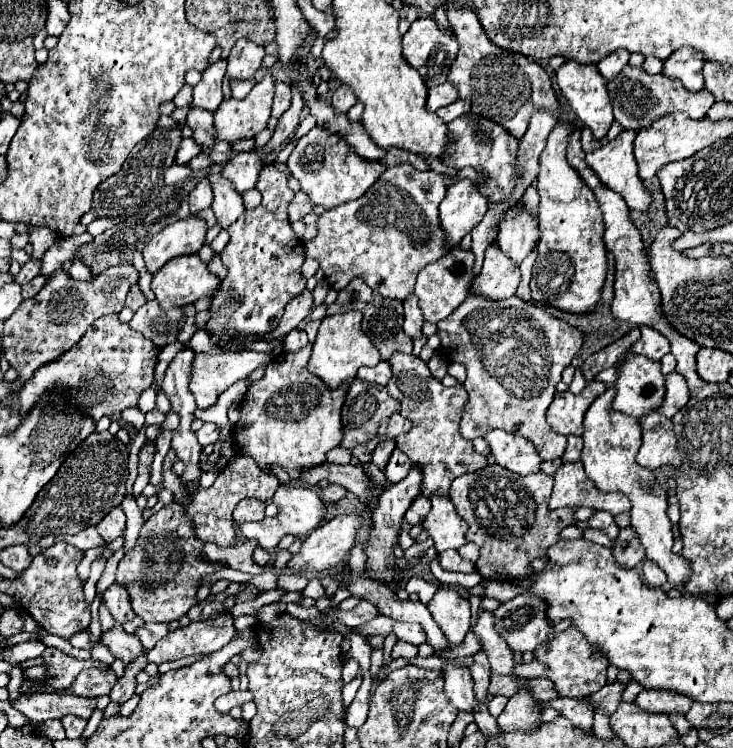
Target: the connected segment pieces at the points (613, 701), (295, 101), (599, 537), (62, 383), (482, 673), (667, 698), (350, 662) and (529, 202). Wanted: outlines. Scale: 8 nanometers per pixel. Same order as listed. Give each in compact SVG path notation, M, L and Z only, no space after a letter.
M620 681L608 683L608 685L604 685L604 689L588 695L586 699L590 699L594 703L594 707L604 707L608 713L614 713L618 703L620 703L620 699L622 699L624 689L626 689L626 685L620 683Z
M292 89L292 105L290 109L280 117L278 121L278 127L274 129L274 135L272 139L264 145L264 159L274 151L278 149L286 139L290 139L290 135L296 131L296 127L300 125L300 113L304 109L304 101L302 101L302 95L298 89Z
M590 527L584 531L584 539L586 541L592 541L592 543L598 543L598 545L604 545L604 547L610 547L610 549L614 545L614 541L610 537L606 537L606 533L596 531L596 529L590 529Z
M106 315L90 325L78 345L60 355L58 361L42 365L42 369L38 369L18 393L4 399L4 403L18 409L20 415L26 415L48 389L58 387L66 393L70 391L74 403L84 407L94 421L104 415L116 421L120 419L120 411L126 407L136 407L140 393L152 385L156 357L158 347L150 339L142 337L138 331L132 331L130 325L120 323L118 315Z
M478 651L472 657L472 665L470 665L470 673L474 679L474 691L476 691L476 699L484 701L488 697L488 683L490 683L490 663L486 659L486 653Z
M644 689L636 697L636 705L650 713L686 713L692 703L692 697L686 697L684 693L670 693L670 689Z
M348 657L346 663L344 663L344 669L342 669L342 679L344 679L344 683L350 683L350 681L356 677L358 669L360 669L360 667L358 667L358 661L352 659L352 657Z
M532 185L532 187L526 189L524 203L526 203L528 209L532 209L534 213L538 213L538 189L536 189L536 185Z

